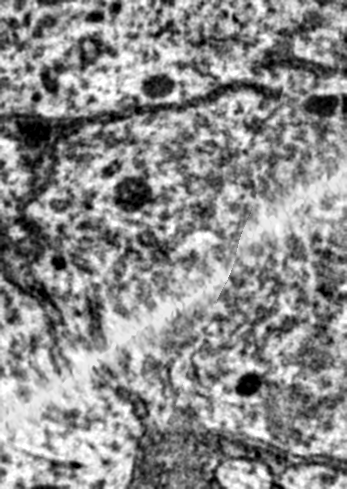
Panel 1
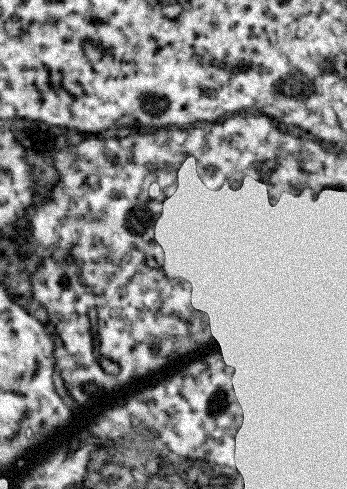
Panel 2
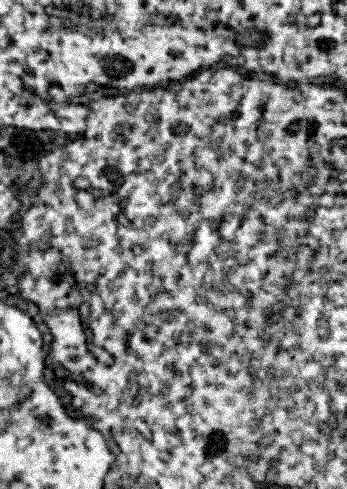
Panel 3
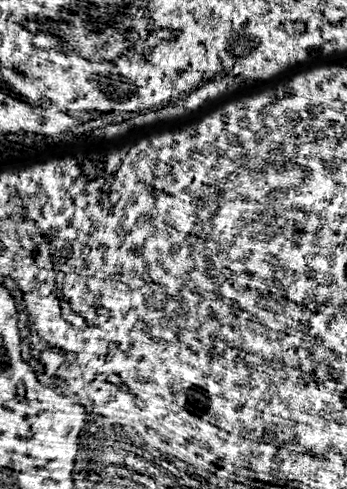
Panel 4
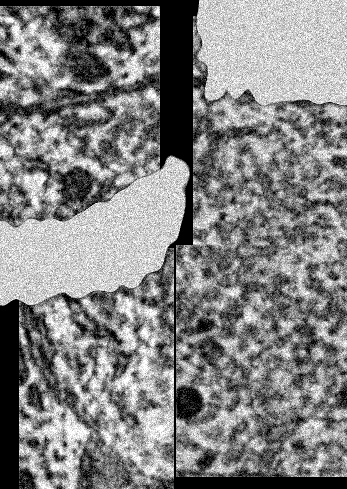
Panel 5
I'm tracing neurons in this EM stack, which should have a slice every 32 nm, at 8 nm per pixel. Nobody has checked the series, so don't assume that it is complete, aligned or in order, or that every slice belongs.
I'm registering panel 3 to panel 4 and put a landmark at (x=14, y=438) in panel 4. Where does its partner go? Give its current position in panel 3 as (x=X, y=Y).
(x=41, y=471)

